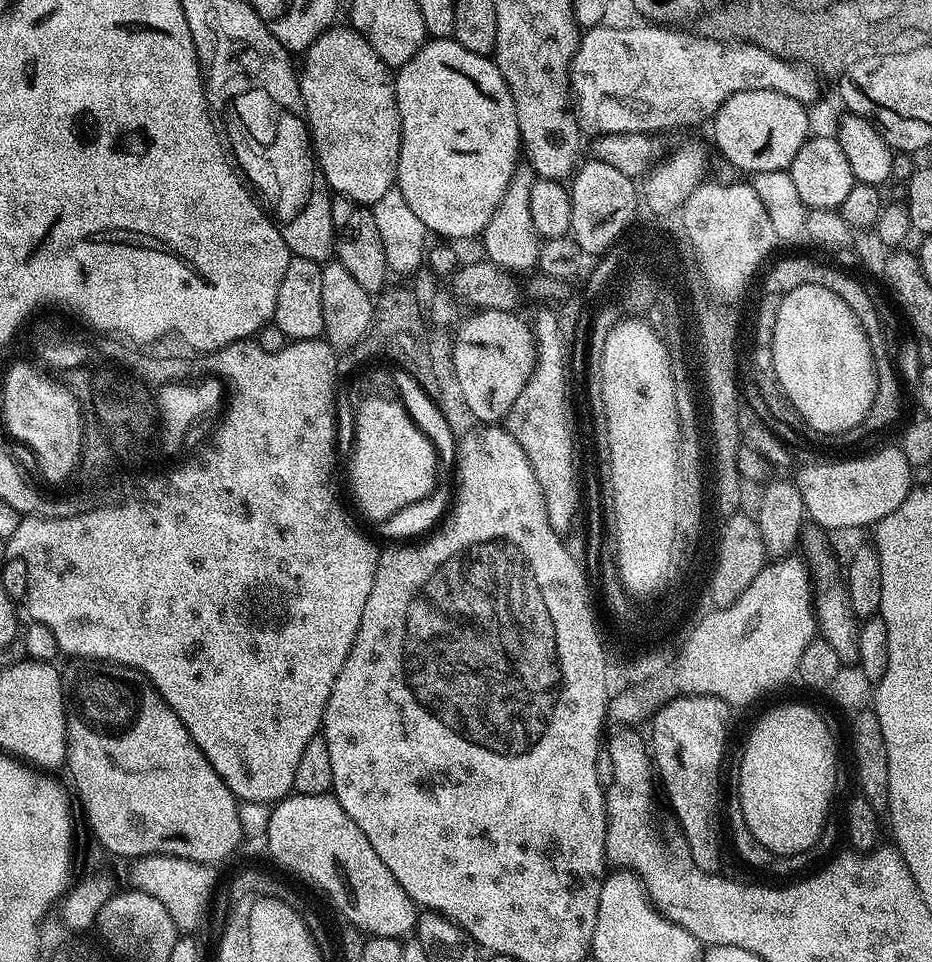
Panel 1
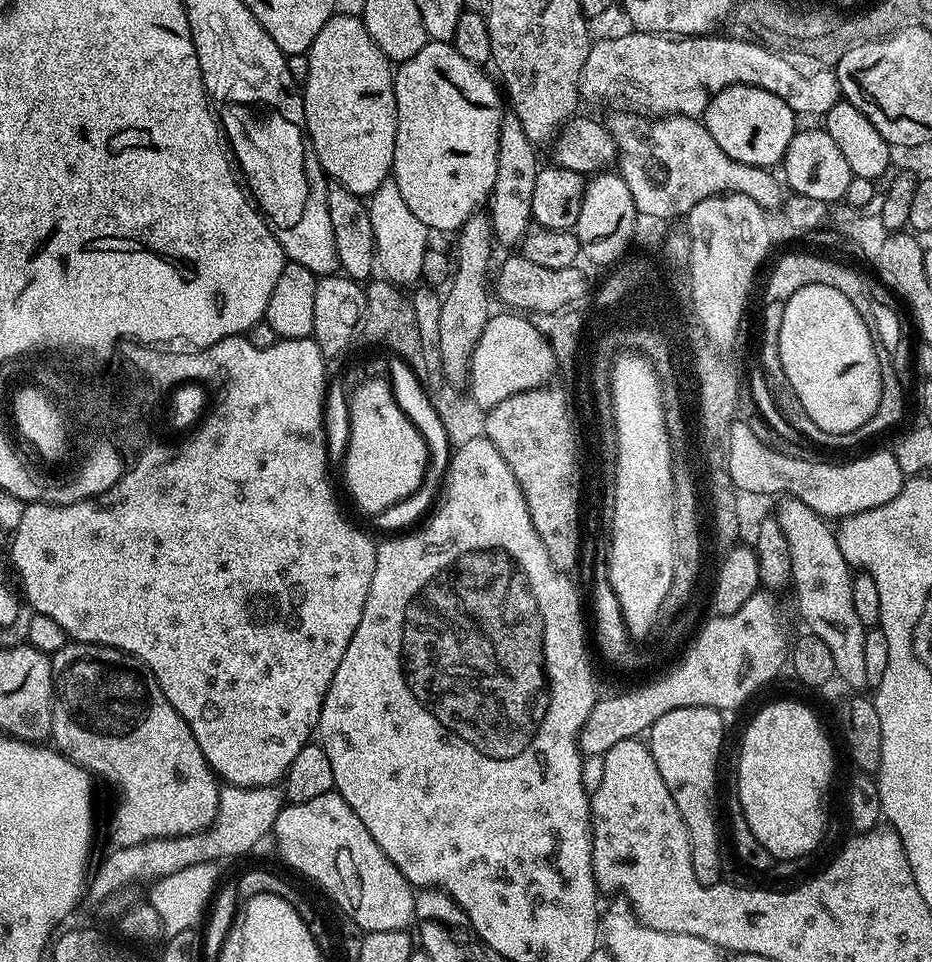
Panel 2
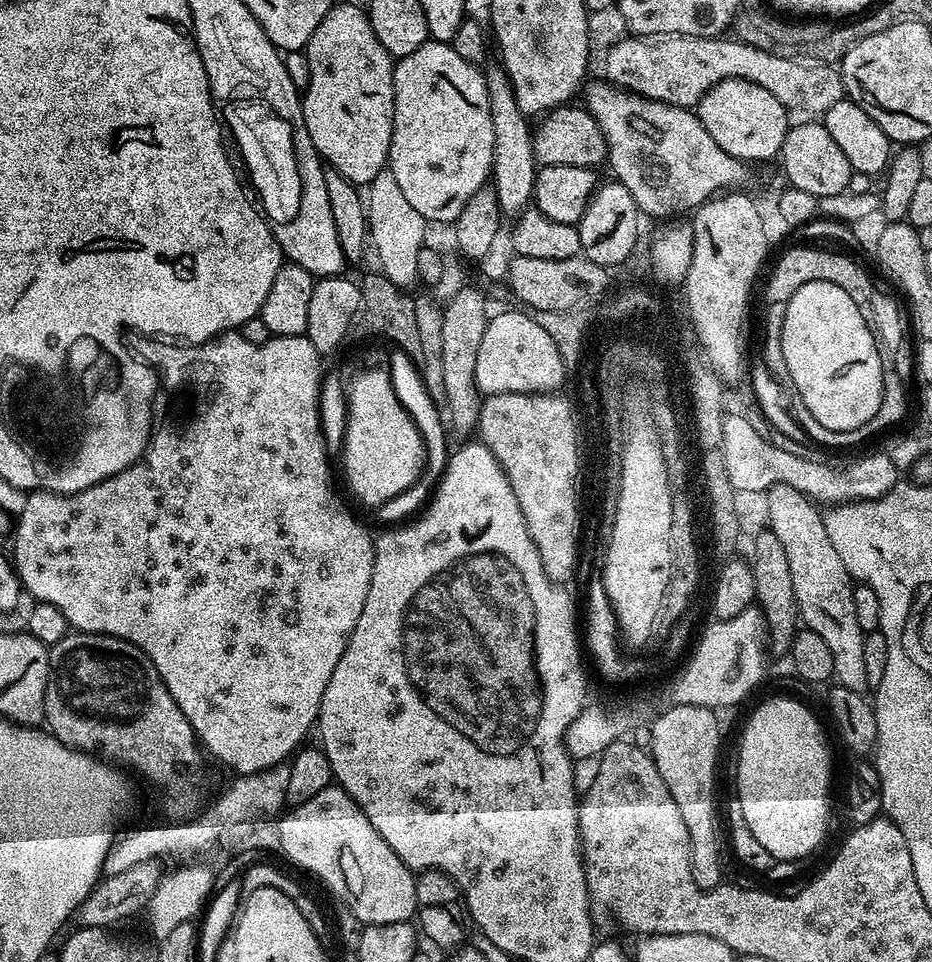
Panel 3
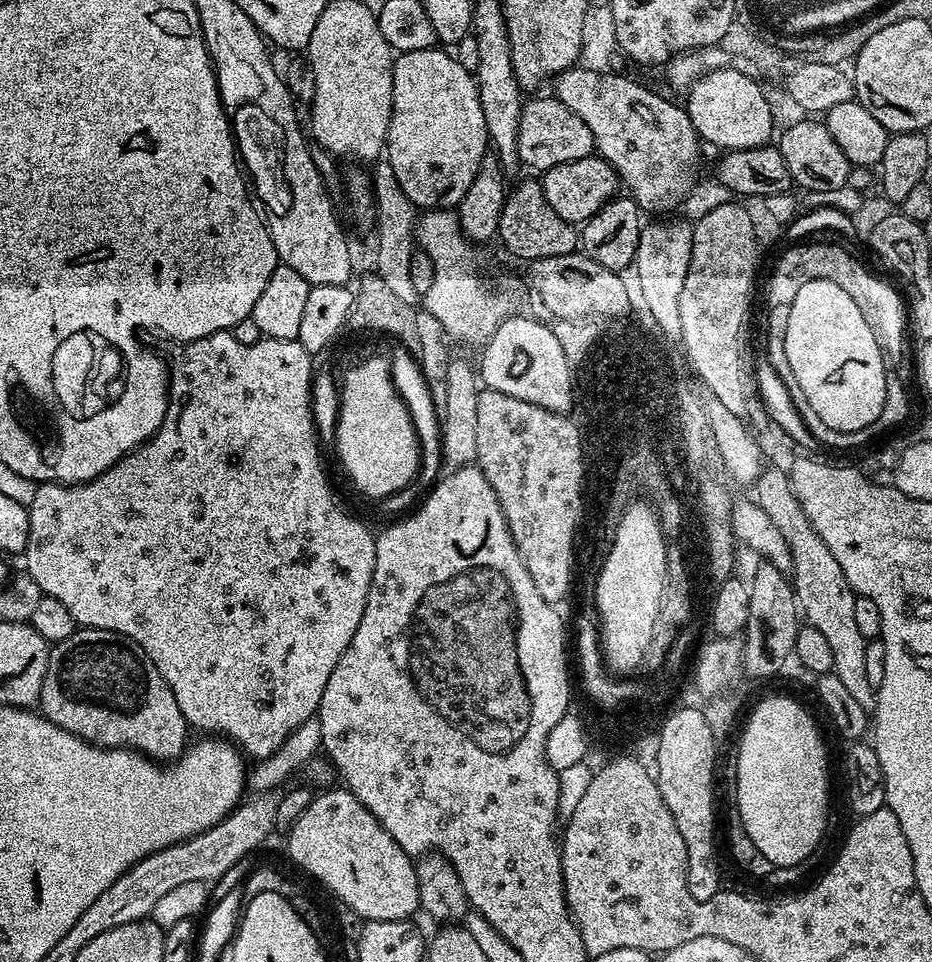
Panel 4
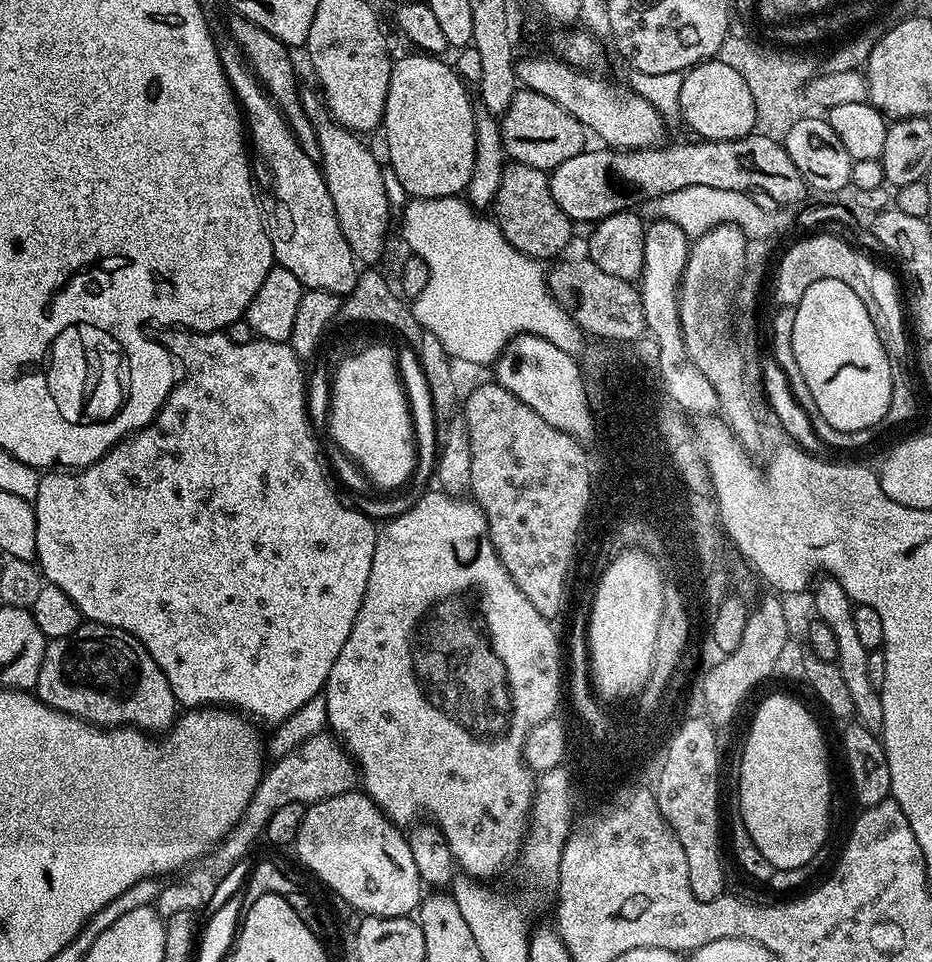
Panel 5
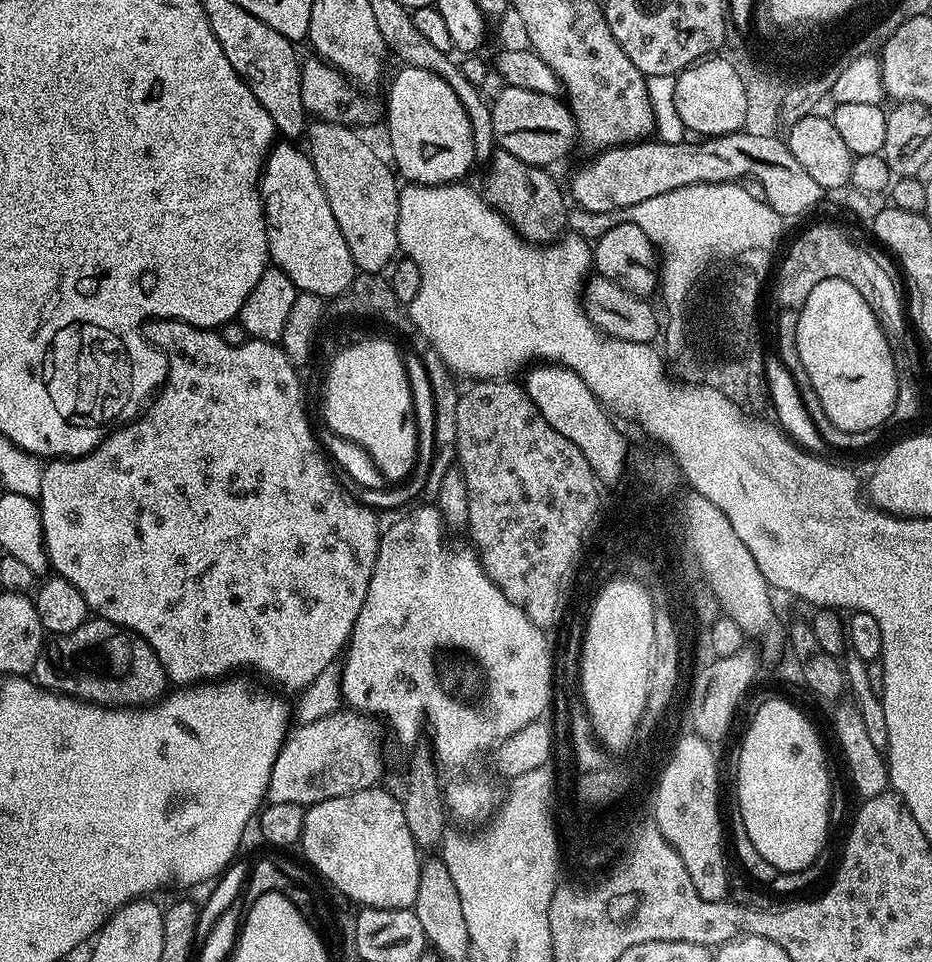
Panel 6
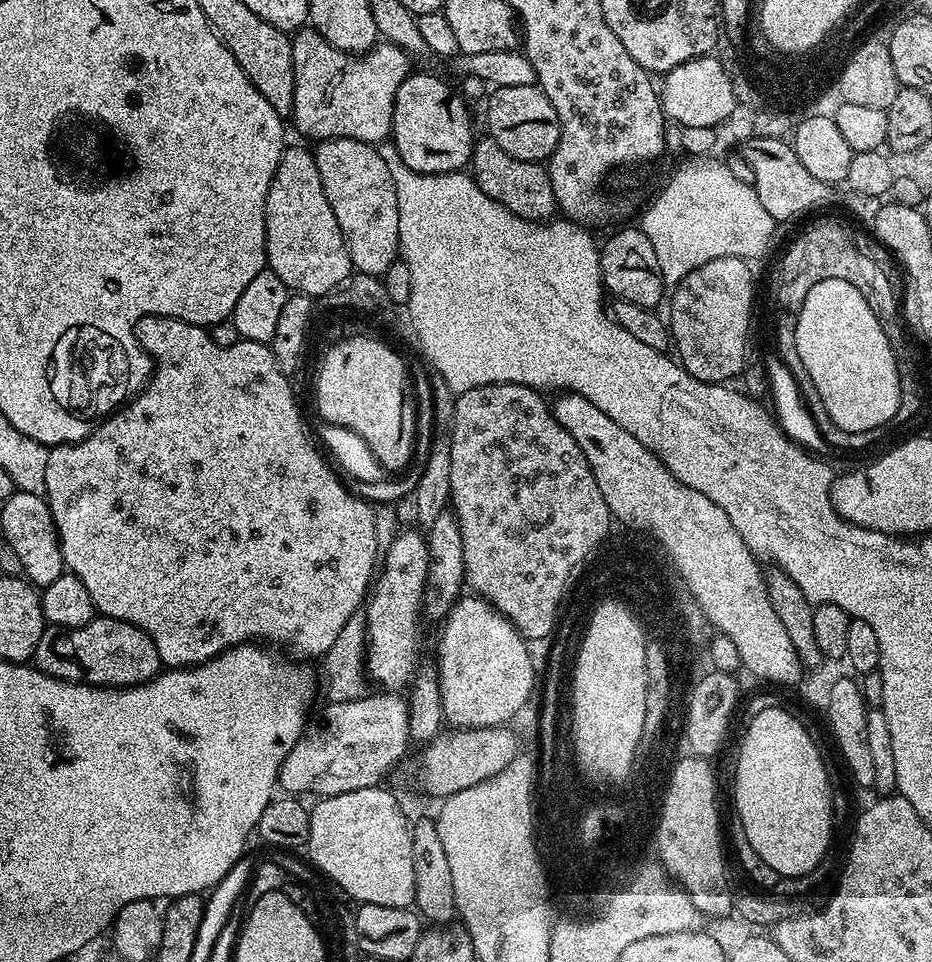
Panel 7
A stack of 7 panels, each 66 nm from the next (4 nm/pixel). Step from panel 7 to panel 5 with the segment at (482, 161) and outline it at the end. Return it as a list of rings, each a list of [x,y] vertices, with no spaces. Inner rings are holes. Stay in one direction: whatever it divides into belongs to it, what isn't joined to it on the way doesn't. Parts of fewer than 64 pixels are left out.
[[[515,162],[505,163],[501,186],[491,205],[496,225],[502,230],[506,242],[527,256],[541,262],[548,262],[551,256],[559,257],[564,247],[572,240],[574,222],[554,202],[548,185],[549,173],[542,168],[526,166]]]

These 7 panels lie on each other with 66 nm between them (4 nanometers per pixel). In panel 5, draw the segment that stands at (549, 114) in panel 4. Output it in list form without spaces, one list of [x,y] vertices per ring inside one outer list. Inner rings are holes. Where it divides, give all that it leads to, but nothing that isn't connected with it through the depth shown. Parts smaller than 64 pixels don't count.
[[[516,91],[510,106],[504,111],[503,116],[499,117],[499,124],[507,159],[518,164],[551,170],[562,162],[566,162],[566,158],[574,158],[574,154],[585,151],[586,148],[586,143],[584,144],[586,129],[583,124],[578,122],[578,118],[574,118],[574,114],[562,110],[562,106],[558,106],[558,102],[550,102],[550,98],[542,98],[542,94],[537,92]]]

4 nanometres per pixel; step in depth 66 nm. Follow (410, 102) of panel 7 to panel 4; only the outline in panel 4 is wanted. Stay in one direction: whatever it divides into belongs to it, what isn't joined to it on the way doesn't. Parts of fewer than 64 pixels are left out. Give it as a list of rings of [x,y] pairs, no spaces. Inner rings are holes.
[[[440,46],[399,53],[392,66],[392,113],[386,159],[394,168],[398,185],[410,202],[420,210],[455,209],[489,152],[486,118],[482,118],[482,102],[478,102],[475,75],[458,66],[455,55]]]

